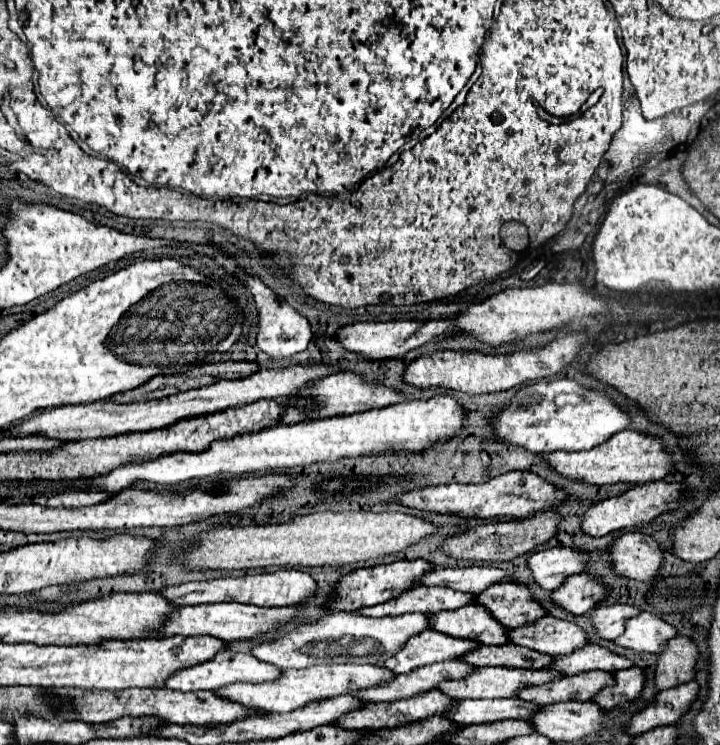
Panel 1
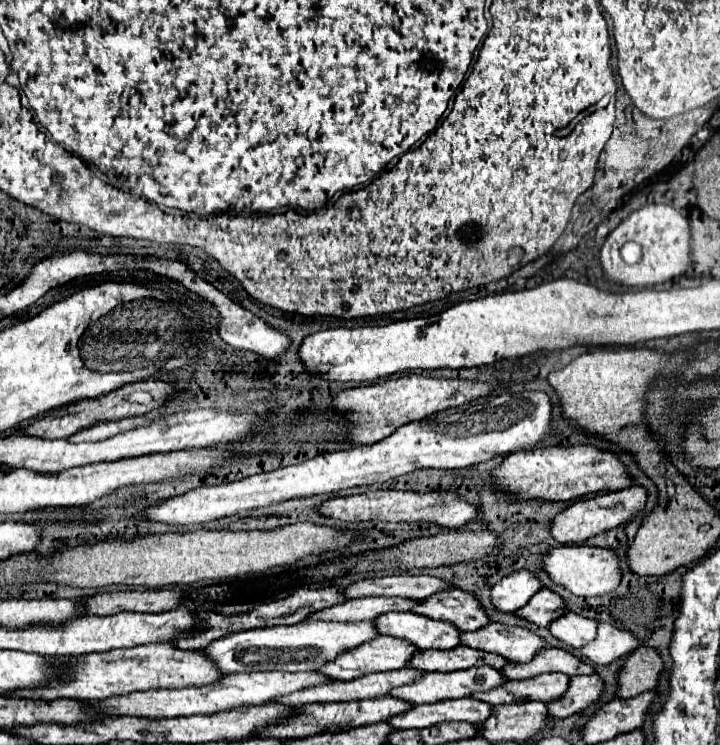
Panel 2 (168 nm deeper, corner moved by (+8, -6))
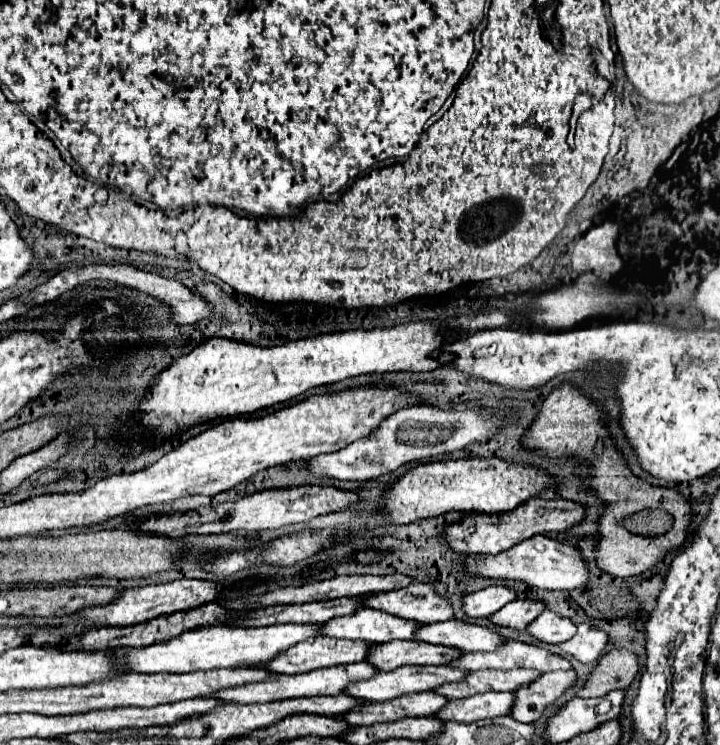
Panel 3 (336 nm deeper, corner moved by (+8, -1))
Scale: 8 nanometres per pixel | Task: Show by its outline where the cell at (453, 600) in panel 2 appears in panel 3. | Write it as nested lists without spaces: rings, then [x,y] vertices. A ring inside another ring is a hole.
[[[412,583],[390,593],[368,593],[366,607],[390,613],[394,617],[418,621],[418,623],[440,623],[454,619],[448,599],[440,597],[426,583]]]

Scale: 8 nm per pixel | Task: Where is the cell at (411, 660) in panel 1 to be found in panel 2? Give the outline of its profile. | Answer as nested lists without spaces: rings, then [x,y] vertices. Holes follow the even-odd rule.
[[[378,636],[376,640],[366,642],[356,650],[340,654],[334,662],[322,666],[320,672],[336,680],[354,680],[372,672],[406,668],[410,666],[410,658],[414,658],[416,652],[418,648],[410,642],[390,636]]]

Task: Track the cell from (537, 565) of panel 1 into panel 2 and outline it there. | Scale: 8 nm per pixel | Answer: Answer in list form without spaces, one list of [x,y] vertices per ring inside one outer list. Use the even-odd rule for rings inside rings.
[[[516,570],[492,588],[492,604],[502,612],[516,612],[518,608],[526,606],[526,602],[540,588],[542,582],[536,574],[528,570]]]

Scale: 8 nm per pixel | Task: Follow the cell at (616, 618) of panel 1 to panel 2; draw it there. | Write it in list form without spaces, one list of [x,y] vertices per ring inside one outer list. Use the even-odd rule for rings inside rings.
[[[568,612],[550,624],[550,632],[572,648],[582,648],[586,642],[592,642],[596,628],[598,620],[580,616],[576,612]]]

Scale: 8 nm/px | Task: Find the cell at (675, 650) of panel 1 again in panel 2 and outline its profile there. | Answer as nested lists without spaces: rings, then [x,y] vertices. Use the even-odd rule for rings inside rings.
[[[640,646],[636,652],[630,654],[622,670],[618,672],[620,698],[634,698],[642,692],[658,688],[658,678],[664,670],[662,654],[656,648]]]

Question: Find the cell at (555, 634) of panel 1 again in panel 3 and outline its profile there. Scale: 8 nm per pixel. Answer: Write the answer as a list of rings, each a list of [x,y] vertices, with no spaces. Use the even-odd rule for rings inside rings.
[[[442,621],[442,623],[426,623],[416,631],[416,639],[432,645],[456,647],[460,651],[492,651],[502,645],[502,639],[492,633],[488,627],[480,627],[468,621]]]

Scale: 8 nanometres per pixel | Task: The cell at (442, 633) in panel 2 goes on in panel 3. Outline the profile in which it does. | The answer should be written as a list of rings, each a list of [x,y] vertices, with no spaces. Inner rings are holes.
[[[358,609],[358,613],[326,621],[322,625],[322,635],[366,643],[386,643],[392,639],[414,639],[416,629],[416,621],[404,621],[374,609]]]

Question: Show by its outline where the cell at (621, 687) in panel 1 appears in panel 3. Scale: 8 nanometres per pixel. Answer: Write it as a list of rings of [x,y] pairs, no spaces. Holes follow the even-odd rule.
[[[574,671],[542,673],[538,681],[532,681],[530,685],[522,685],[522,689],[516,691],[514,709],[510,711],[510,715],[522,723],[536,721],[546,709],[546,705],[554,703],[558,697],[564,695],[568,687],[574,685],[574,679],[576,679]]]

